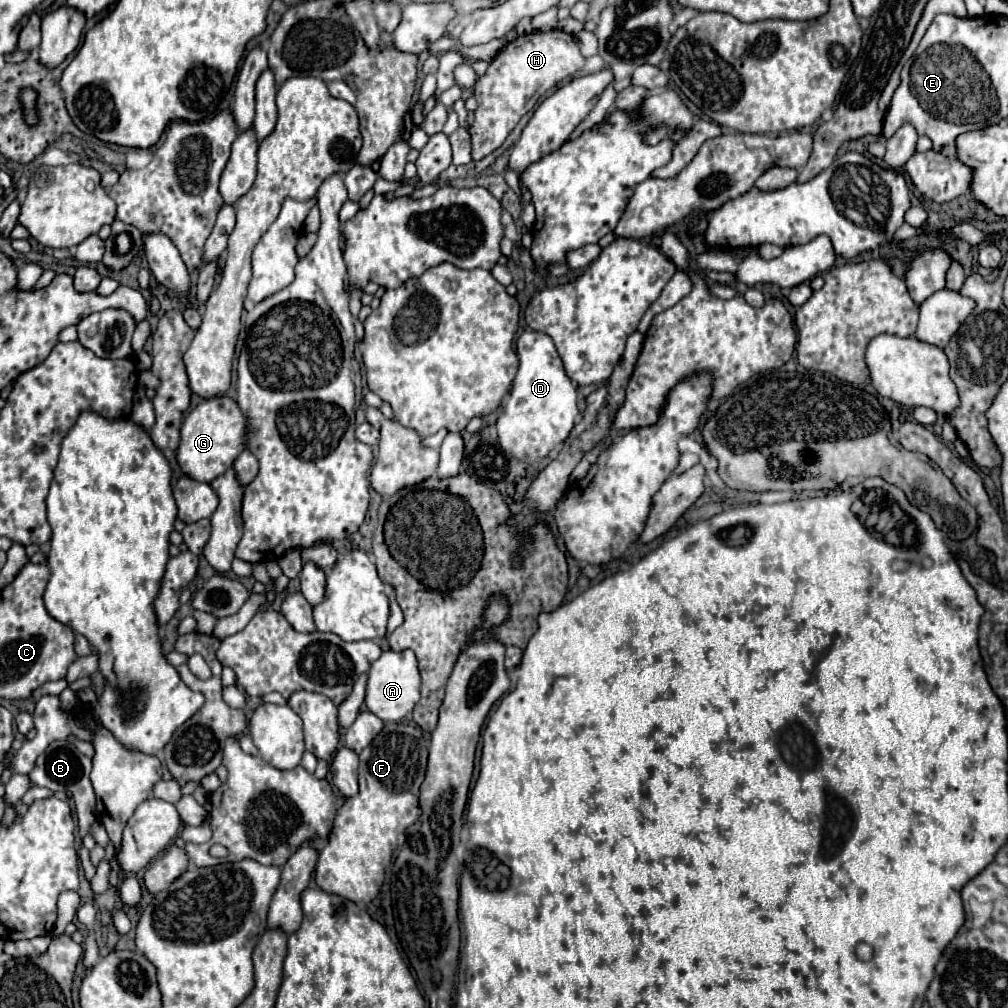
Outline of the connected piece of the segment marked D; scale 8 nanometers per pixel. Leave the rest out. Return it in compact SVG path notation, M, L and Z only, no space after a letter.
M534 330L522 332L516 342L516 354L520 366L510 394L498 414L498 442L508 454L518 460L546 458L550 450L554 450L568 438L574 420L580 414L578 394L572 380L566 376L562 358L548 334Z

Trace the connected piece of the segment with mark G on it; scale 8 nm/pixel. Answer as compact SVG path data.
M218 396L204 400L186 416L180 428L180 446L176 452L180 470L192 480L212 482L214 478L224 474L224 470L228 470L238 458L238 454L246 448L244 430L246 418L232 398Z

